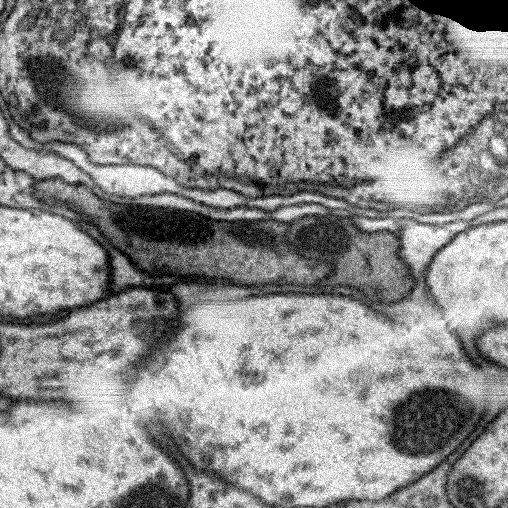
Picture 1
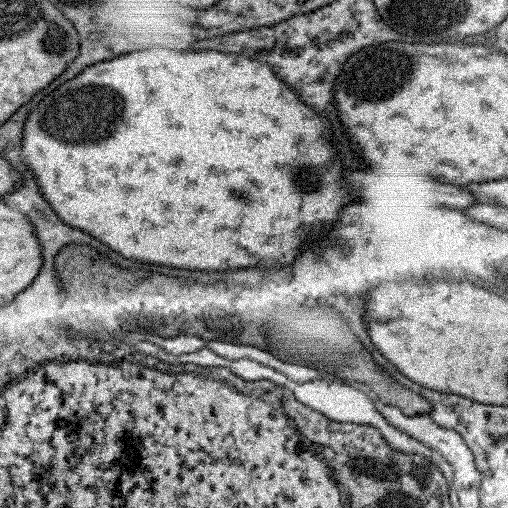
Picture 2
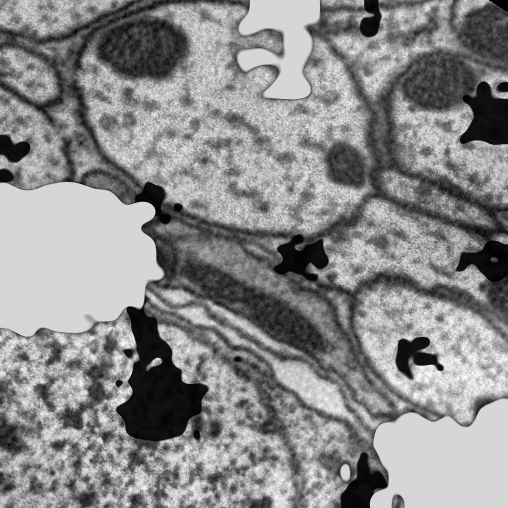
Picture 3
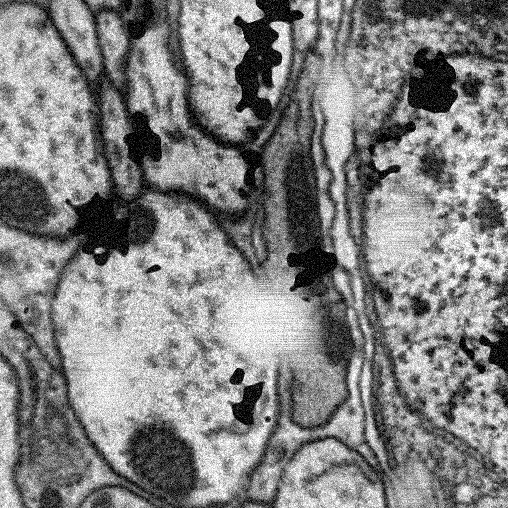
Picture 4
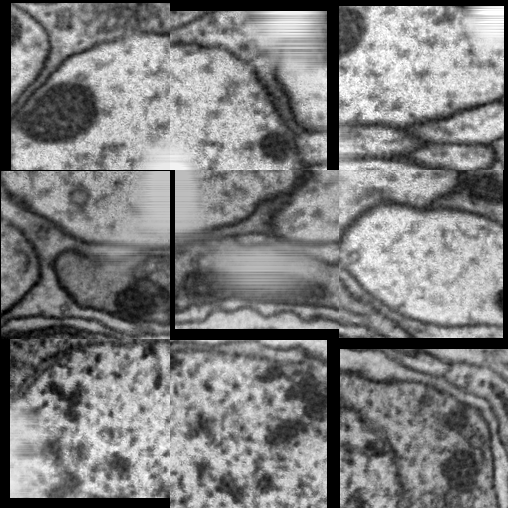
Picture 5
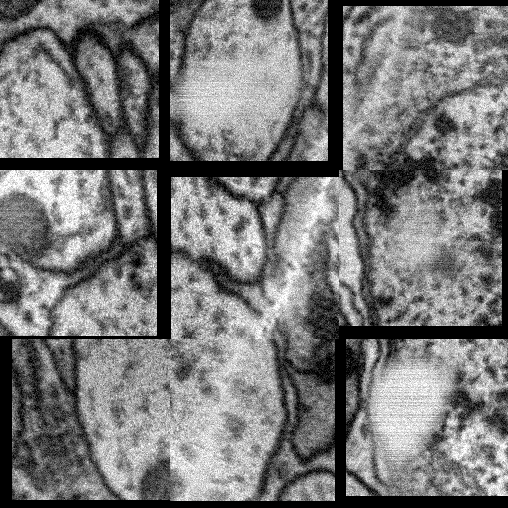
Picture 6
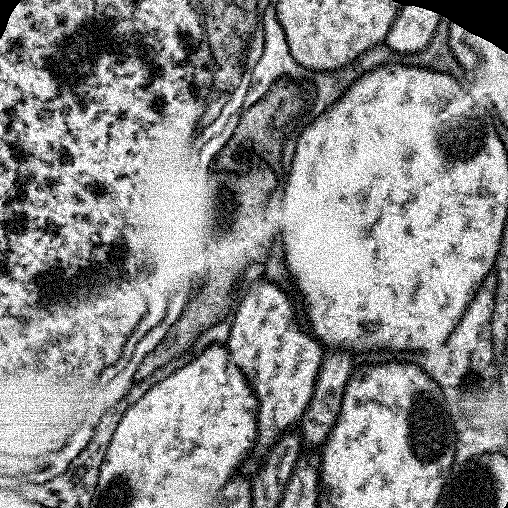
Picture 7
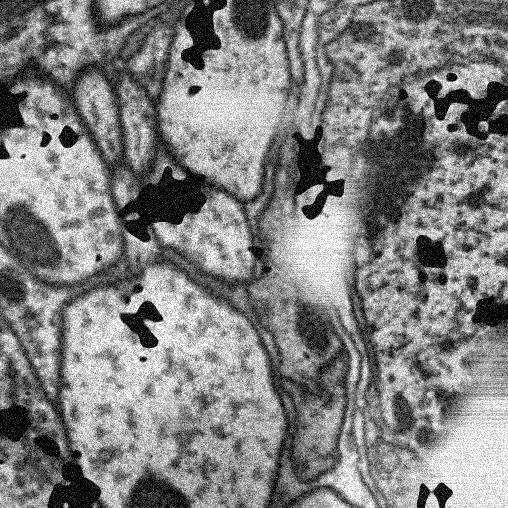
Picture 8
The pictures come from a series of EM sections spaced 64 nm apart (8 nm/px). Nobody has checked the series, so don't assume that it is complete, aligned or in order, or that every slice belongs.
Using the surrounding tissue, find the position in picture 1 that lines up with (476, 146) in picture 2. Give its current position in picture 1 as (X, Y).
(45, 453)

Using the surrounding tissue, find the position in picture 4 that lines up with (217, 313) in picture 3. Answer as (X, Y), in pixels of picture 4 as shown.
(333, 235)

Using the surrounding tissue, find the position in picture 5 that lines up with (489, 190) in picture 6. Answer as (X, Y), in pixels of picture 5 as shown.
(265, 481)

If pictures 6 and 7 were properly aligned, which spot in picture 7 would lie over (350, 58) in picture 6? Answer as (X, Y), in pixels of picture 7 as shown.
(71, 436)

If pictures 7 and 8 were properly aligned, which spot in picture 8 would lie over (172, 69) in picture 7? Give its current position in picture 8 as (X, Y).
(425, 408)

